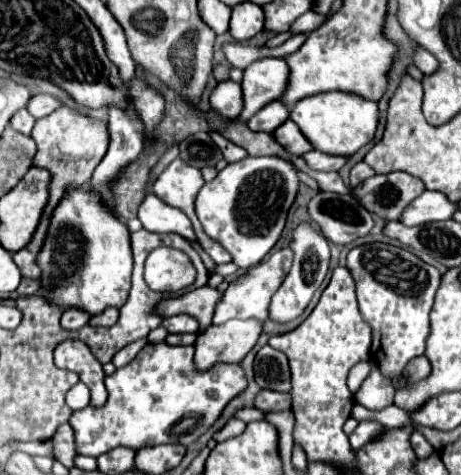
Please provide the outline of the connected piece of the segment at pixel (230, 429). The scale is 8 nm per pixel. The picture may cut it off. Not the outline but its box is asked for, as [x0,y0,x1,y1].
[213,419,245,443]

